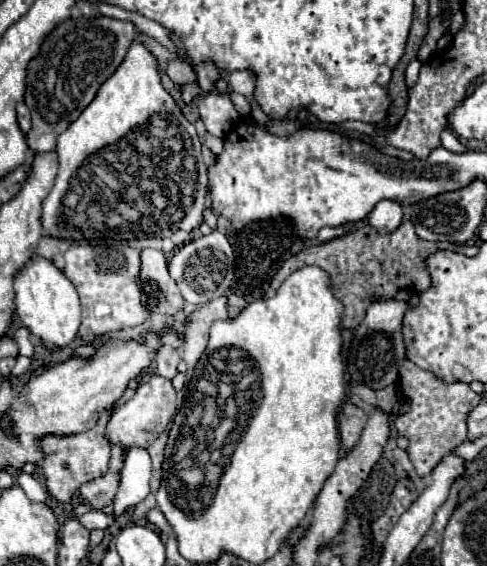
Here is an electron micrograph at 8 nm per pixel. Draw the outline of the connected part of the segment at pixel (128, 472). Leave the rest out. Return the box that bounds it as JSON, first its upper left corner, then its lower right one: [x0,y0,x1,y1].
[114,447,152,515]

